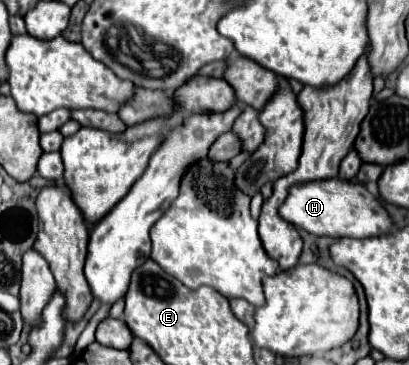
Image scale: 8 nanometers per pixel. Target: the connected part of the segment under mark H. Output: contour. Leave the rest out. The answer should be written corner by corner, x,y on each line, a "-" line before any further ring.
324,179
310,181
302,185
294,185
290,189
290,197
280,207
282,219
304,229
312,235
328,235
328,237
372,237
392,233
392,219
384,205
372,195
362,183
340,181
340,179

